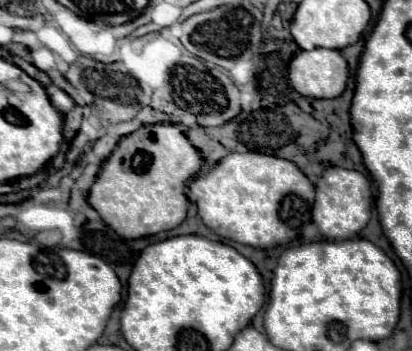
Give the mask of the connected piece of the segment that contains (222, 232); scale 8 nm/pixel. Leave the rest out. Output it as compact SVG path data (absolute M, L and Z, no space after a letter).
M229 153L207 175L189 185L189 199L197 203L199 217L219 237L267 249L297 239L301 225L309 221L315 187L303 171L287 161L265 153Z

